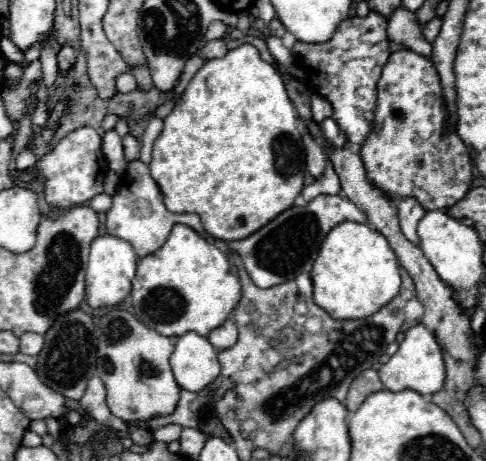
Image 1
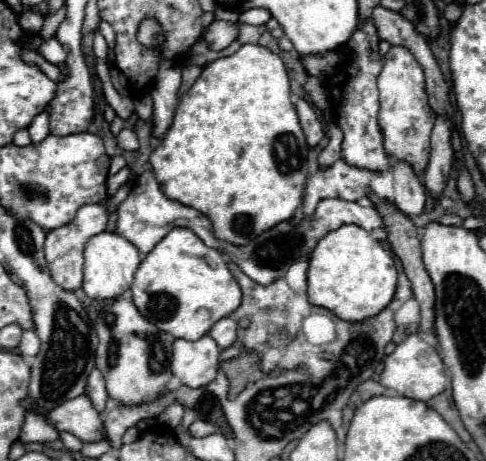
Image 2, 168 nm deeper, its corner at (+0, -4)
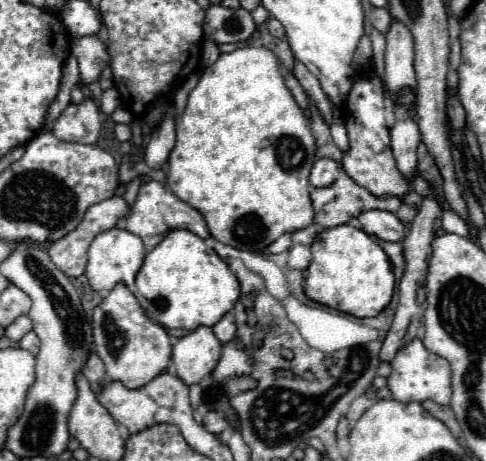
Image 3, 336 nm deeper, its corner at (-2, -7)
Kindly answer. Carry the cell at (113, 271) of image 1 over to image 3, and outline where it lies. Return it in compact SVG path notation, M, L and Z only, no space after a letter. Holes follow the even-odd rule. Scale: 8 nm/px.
M108 229L104 233L100 233L90 249L88 249L88 265L86 265L86 277L88 277L88 283L94 291L108 291L112 289L116 283L124 281L128 287L134 285L134 277L138 273L138 269L142 267L142 261L144 261L144 255L146 255L146 249L144 249L144 243L140 237L132 235L130 231L124 231L124 229Z

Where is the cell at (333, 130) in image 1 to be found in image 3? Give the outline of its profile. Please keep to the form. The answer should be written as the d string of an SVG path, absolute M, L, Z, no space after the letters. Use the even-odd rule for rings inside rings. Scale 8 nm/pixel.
M322 157L312 167L310 183L314 187L328 187L328 185L332 185L336 181L338 173L340 173L340 165L330 157Z

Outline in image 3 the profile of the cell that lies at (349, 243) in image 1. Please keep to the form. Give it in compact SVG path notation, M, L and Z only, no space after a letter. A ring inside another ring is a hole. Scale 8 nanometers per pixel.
M354 225L328 227L310 245L312 261L306 269L304 293L316 303L328 305L352 317L376 317L392 299L394 273L384 249L368 233Z

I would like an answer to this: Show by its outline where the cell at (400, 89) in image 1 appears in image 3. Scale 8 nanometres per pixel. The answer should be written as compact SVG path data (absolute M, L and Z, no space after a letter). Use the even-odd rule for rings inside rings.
M392 17L390 29L386 31L386 87L390 93L398 93L404 87L416 89L416 73L414 73L414 37Z

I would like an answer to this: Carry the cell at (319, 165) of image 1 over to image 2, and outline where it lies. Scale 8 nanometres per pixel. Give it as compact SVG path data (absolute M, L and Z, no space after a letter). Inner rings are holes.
M298 98L298 102L296 102L296 110L298 110L300 126L302 126L304 134L306 134L308 146L310 146L310 148L316 148L318 142L324 138L324 128L322 128L322 122L320 122L318 114L316 114L314 108L312 108L306 100L302 100L302 98Z

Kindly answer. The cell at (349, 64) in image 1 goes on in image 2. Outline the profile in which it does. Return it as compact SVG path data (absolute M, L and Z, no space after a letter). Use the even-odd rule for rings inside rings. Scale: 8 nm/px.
M366 20L348 40L348 46L352 50L350 58L350 72L342 72L334 76L332 80L332 110L334 110L334 120L344 132L344 142L342 142L342 158L360 168L368 170L386 170L390 166L390 158L382 148L382 132L378 126L378 88L376 88L376 78L382 70L384 58L378 52L378 30L374 28L372 20Z

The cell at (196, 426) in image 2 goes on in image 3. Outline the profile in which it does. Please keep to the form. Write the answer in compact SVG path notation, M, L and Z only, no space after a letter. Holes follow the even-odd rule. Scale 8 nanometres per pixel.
M208 411L204 415L204 429L210 433L222 433L228 427L228 421L218 411Z

